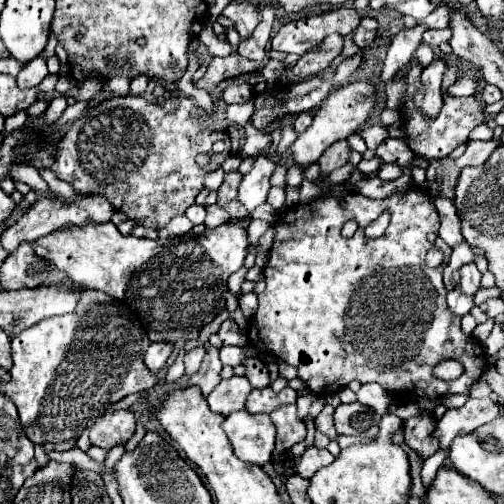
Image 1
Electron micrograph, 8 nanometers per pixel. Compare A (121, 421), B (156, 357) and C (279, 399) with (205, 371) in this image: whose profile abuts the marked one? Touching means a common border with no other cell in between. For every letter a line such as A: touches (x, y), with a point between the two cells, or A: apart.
A: apart
B: apart
C: apart

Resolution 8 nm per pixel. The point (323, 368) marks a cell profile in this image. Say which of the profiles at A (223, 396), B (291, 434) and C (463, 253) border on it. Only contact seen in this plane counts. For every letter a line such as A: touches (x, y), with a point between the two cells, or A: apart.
A: apart
B: apart
C: touches (443, 270)

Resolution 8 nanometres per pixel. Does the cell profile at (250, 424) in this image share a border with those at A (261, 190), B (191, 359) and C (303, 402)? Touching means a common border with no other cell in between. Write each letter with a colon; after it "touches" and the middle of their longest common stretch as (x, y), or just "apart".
A: apart
B: apart
C: apart

